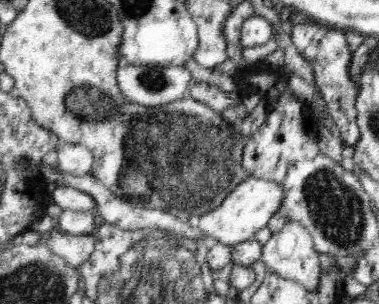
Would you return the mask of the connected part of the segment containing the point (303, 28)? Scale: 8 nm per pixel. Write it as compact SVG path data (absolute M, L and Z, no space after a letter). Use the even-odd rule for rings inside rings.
M310 20L293 26L291 40L313 67L316 85L326 102L325 110L331 114L333 122L339 128L341 140L349 146L357 144L360 132L359 125L357 125L358 112L355 110L355 100L359 94L359 83L351 80L351 75L349 75L353 50L347 43L346 31L328 28L326 25Z

